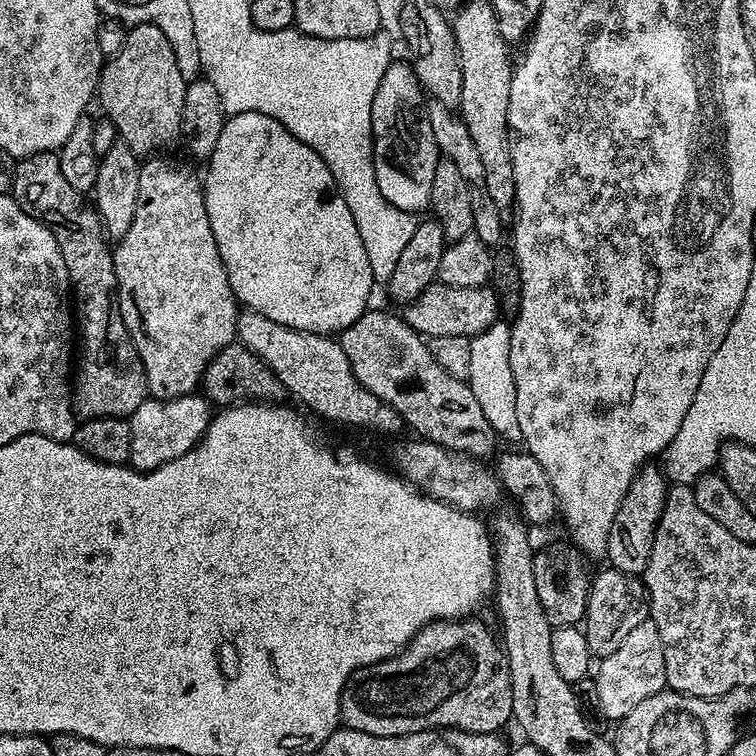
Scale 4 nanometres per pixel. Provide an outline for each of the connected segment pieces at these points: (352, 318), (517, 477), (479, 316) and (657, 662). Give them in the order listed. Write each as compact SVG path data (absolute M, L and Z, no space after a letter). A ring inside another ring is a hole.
M243 112L237 116L229 115L222 126L222 134L218 137L218 146L214 154L206 161L208 173L203 173L202 187L206 214L210 218L210 230L214 230L214 242L218 246L218 254L228 272L228 281L232 293L245 309L270 318L275 324L297 328L303 332L319 332L321 334L339 334L349 328L369 307L368 299L372 296L374 281L370 270L370 258L366 258L366 246L362 246L362 234L358 234L358 226L354 226L354 214L350 214L350 206L346 206L346 198L338 190L334 182L334 174L330 174L330 166L306 146L298 137L292 136L290 130L282 126L274 118L257 112Z
M423 438L404 440L392 452L392 464L395 475L407 480L414 488L419 488L426 496L435 500L443 500L465 514L476 514L479 508L488 508L500 500L500 484L516 496L520 503L518 512L529 525L548 524L558 516L558 497L550 486L550 478L542 466L526 450L512 450L509 456L504 456L496 464L495 474L490 472L481 459L461 456L457 452L449 452L440 444L435 444Z
M439 282L431 284L418 298L408 301L402 312L402 319L425 338L434 336L482 335L501 315L500 300L491 292L491 287L463 288Z
M646 618L626 638L622 638L622 646L614 650L614 654L603 657L599 661L596 672L596 700L600 703L600 712L611 722L624 719L634 706L646 702L654 694L666 688L666 658L662 654L662 637L658 634L658 626L651 618Z

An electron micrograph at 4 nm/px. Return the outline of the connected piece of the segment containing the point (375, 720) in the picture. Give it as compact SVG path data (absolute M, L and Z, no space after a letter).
M464 618L459 622L433 622L425 624L412 640L407 648L399 653L398 658L380 660L377 664L365 664L353 672L346 686L342 690L340 699L340 719L343 727L362 730L366 734L378 734L379 736L405 736L411 732L421 732L427 728L460 728L464 732L494 732L499 733L504 723L512 720L512 683L508 673L508 662L502 651L501 645L492 637L492 632L477 618Z

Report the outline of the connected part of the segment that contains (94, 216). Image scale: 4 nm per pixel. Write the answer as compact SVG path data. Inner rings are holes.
M39 152L33 156L17 159L14 164L14 175L10 189L12 199L30 214L30 218L40 220L51 230L58 246L62 250L62 262L66 262L68 271L68 283L74 293L74 308L78 313L78 336L84 339L84 345L78 348L78 371L74 376L74 412L77 417L85 420L94 418L106 418L118 416L131 417L138 406L146 399L146 374L142 364L120 364L120 360L128 360L124 356L124 348L132 339L128 336L126 322L120 313L120 301L118 299L118 281L114 262L112 261L113 249L108 248L104 225L95 207L86 201L85 193L74 190L70 182L66 182L60 169L60 157L56 152Z

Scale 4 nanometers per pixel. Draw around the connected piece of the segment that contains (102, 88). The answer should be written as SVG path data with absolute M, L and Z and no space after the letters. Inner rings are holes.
M132 24L129 27L128 41L116 52L112 61L105 63L100 70L98 85L98 104L104 107L103 115L114 122L117 137L130 146L130 150L138 158L148 158L160 154L163 148L179 141L182 136L182 102L186 98L189 81L182 78L182 70L178 70L178 58L174 54L174 46L153 24Z

